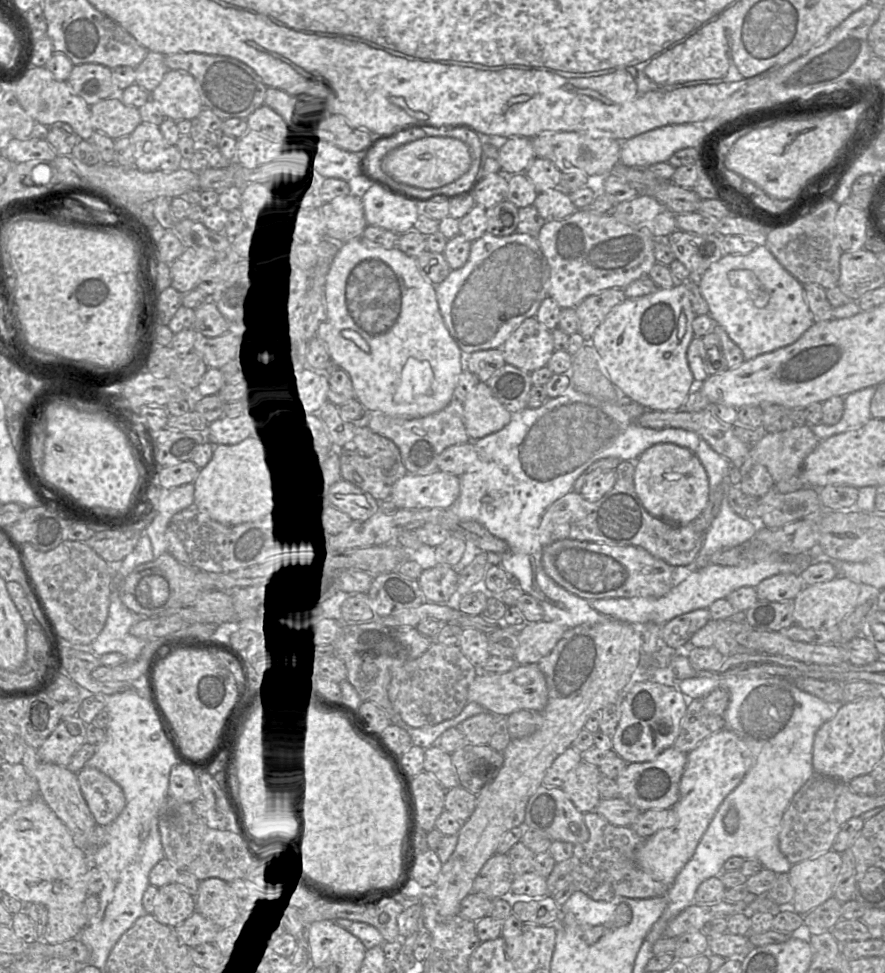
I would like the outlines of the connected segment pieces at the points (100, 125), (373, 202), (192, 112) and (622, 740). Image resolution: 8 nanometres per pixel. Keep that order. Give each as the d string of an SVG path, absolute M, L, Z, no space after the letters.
M116 95L101 100L90 106L91 123L97 132L101 132L111 139L129 137L130 134L142 123L139 109L125 105Z
M370 186L361 201L369 226L383 228L398 235L412 230L419 217L419 205L392 196L377 186Z
M168 70L160 84L151 92L151 100L160 108L166 119L174 121L192 120L204 109L194 77L185 71Z
M650 681L635 682L626 687L618 705L620 719L612 738L612 751L627 763L650 762L667 748L672 748L680 733L688 700L677 687Z

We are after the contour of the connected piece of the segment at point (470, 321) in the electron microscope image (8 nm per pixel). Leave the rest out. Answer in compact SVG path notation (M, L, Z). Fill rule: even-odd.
M485 233L471 243L466 264L436 286L444 323L464 356L500 349L510 335L537 311L550 290L550 266L534 236Z

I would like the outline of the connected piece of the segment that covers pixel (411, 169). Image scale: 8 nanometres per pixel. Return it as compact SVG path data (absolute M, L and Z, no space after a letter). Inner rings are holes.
M429 137L405 144L392 152L384 162L384 168L396 180L412 187L436 189L454 182L471 167L469 146L458 139Z

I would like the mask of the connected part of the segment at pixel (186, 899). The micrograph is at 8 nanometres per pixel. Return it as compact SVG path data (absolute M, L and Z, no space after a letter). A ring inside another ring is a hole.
M171 882L158 887L152 914L165 925L176 927L196 911L195 896L181 884Z

